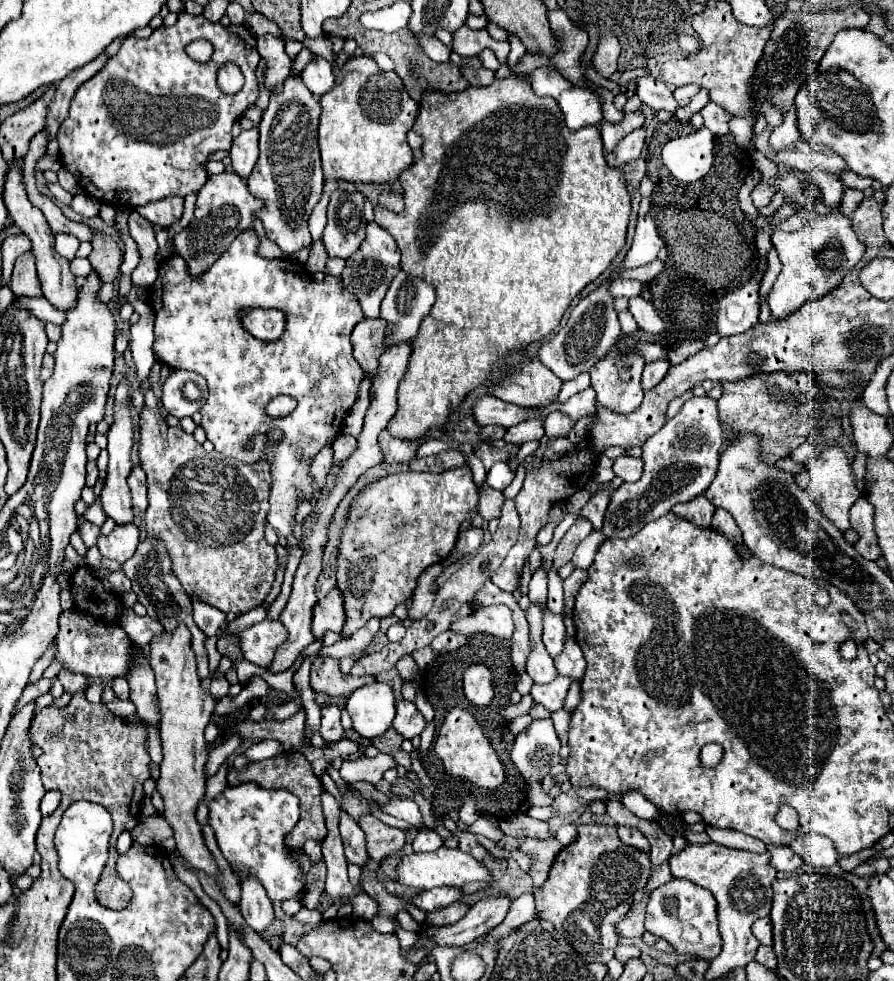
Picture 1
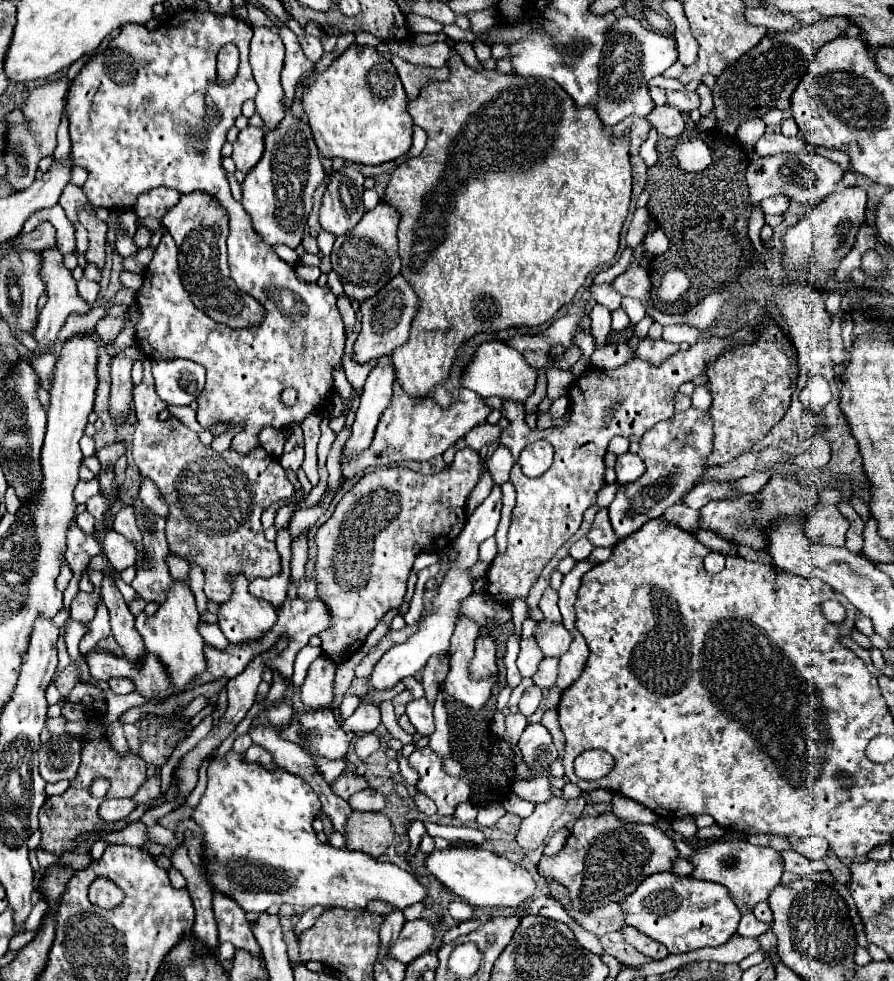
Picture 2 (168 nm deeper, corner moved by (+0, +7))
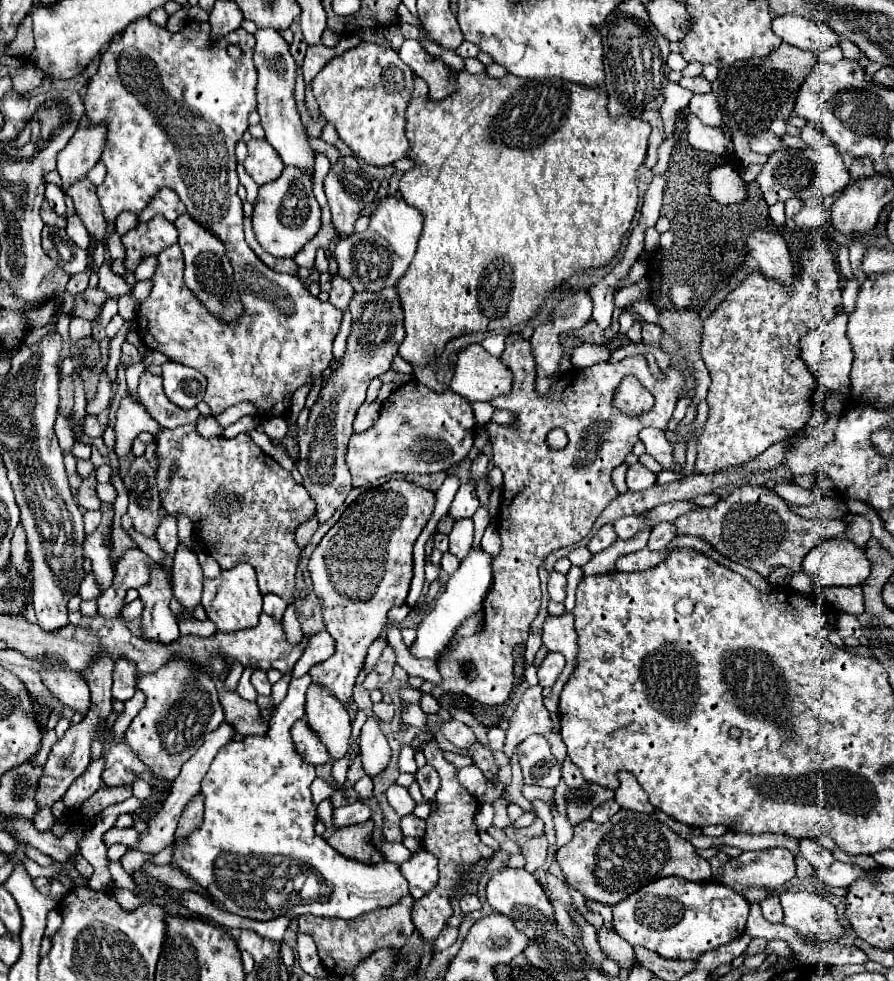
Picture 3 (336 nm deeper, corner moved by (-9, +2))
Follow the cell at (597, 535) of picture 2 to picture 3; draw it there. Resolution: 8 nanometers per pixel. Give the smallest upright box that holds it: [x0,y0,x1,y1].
[586,524,616,554]

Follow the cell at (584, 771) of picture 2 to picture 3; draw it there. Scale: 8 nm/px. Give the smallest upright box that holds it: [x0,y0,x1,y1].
[616,772,654,814]

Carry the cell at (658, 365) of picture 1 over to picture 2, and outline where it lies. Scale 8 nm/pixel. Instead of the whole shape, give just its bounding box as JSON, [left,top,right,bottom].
[637,337,679,365]

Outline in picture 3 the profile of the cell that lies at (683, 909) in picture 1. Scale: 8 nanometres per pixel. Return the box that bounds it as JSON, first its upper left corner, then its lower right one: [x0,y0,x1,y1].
[612,876,748,960]

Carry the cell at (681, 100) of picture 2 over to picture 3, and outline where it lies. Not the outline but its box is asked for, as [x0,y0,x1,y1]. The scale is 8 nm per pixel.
[688,92,722,126]

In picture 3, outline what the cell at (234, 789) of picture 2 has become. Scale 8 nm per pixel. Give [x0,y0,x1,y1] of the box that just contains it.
[170,674,410,920]

